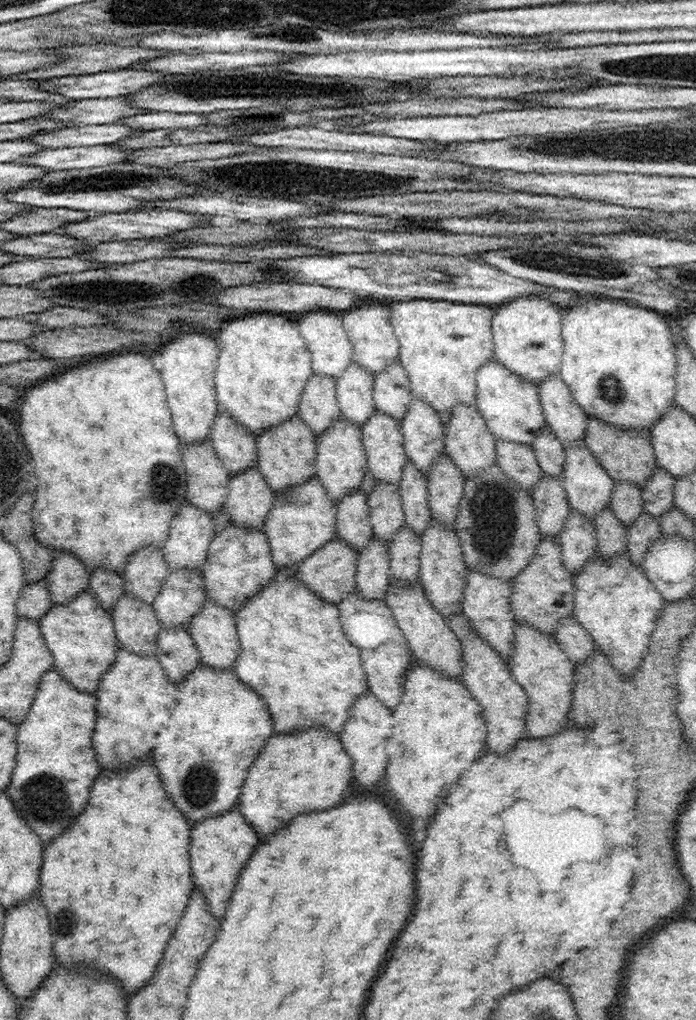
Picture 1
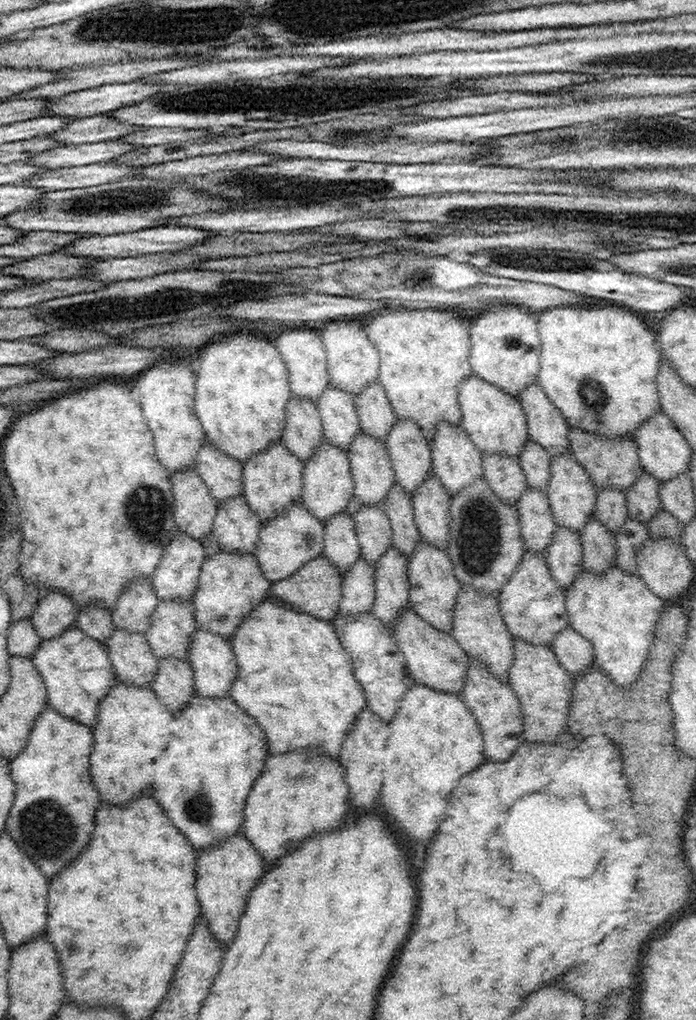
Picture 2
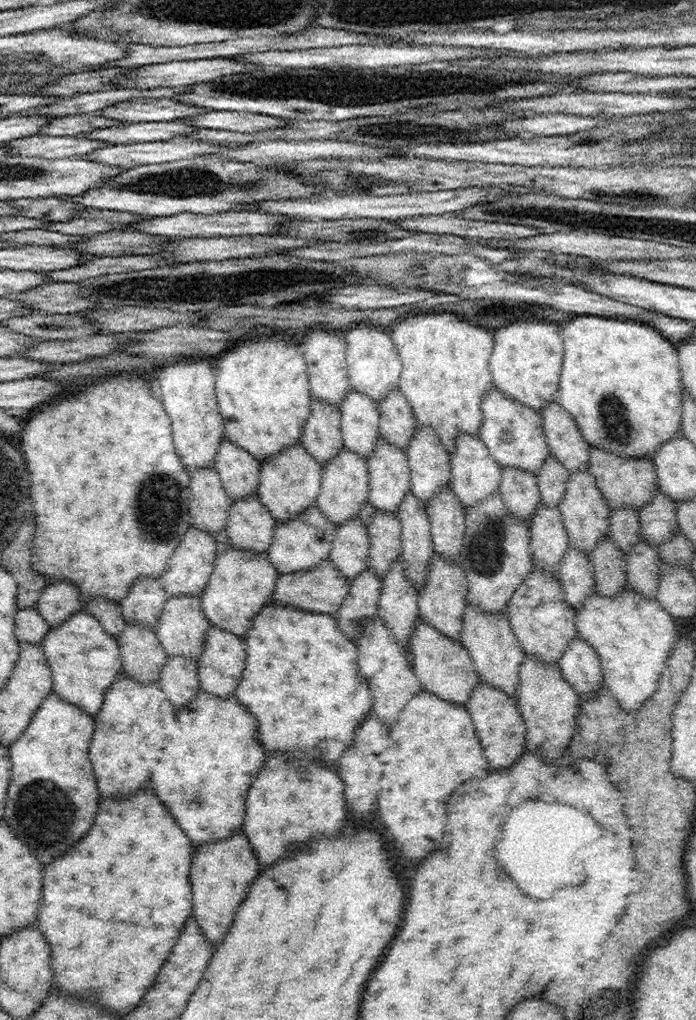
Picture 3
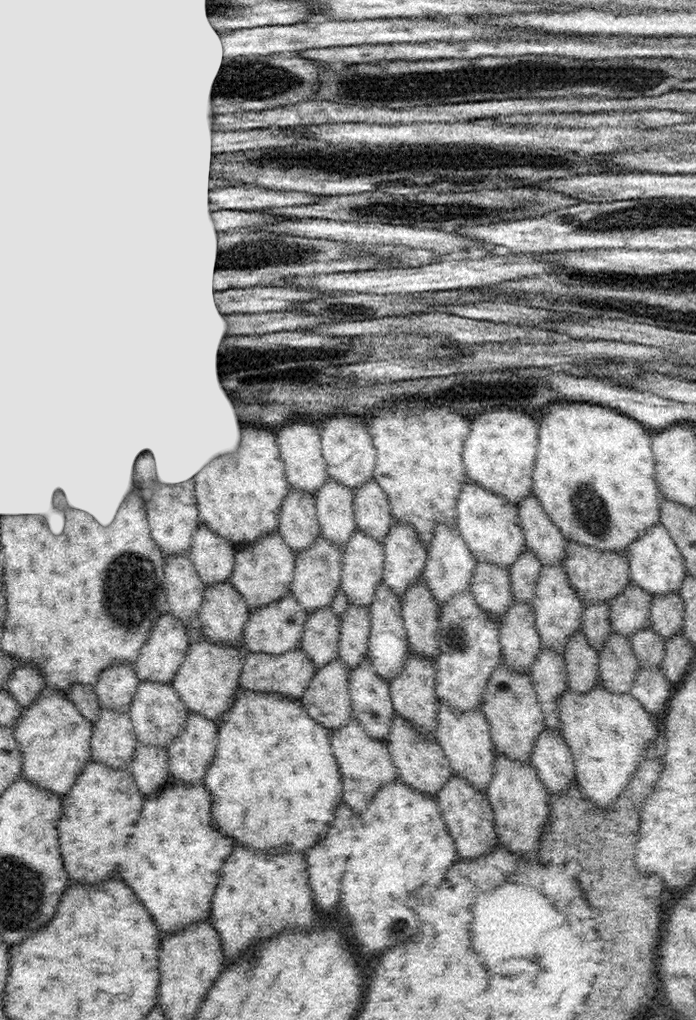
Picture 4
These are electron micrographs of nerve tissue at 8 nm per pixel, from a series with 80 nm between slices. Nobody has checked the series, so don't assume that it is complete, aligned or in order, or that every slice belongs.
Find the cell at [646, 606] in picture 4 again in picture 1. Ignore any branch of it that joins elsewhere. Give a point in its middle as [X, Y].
[659, 494]

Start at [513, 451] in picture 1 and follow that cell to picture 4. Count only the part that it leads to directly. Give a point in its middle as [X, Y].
[492, 586]

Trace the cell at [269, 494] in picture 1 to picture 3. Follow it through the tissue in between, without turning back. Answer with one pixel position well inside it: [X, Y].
[250, 527]

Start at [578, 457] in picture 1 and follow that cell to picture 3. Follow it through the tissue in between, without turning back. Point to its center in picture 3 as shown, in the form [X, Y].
[586, 514]

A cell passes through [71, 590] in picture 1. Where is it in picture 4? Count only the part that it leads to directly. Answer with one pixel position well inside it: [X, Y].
[26, 684]

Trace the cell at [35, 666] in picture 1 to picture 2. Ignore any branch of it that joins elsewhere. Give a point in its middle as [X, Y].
[7, 727]

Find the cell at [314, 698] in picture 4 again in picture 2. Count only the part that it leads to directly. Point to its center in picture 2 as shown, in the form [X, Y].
[360, 585]

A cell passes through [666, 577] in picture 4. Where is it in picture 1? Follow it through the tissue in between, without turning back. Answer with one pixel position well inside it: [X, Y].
[678, 439]

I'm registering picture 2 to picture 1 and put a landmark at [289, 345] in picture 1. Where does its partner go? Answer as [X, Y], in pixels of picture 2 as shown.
[267, 356]

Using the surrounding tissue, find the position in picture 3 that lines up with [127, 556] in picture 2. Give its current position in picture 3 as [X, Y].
[139, 537]

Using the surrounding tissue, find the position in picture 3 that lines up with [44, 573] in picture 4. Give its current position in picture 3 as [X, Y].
[71, 501]

